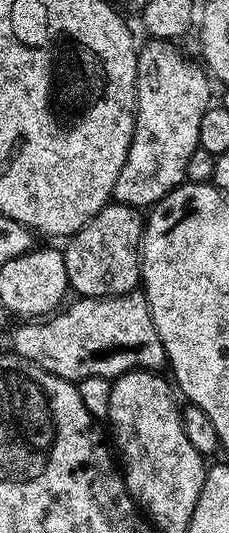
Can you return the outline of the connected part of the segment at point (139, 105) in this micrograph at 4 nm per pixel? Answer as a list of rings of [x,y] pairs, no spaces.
[[[173,42],[147,44],[138,52],[134,136],[112,196],[113,202],[135,209],[149,209],[173,187],[182,186],[189,158],[199,148],[200,117],[212,103],[211,76],[197,62],[185,59]]]

